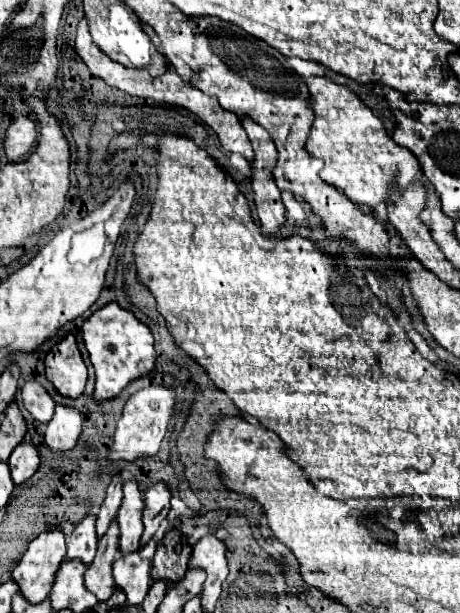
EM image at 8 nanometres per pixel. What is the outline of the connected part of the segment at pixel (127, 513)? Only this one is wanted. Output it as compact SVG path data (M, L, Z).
M127 481L123 485L123 503L119 507L119 513L115 517L117 525L119 525L119 549L121 553L133 553L139 551L139 539L143 533L143 523L141 523L141 515L143 515L143 493L139 491L135 481Z

